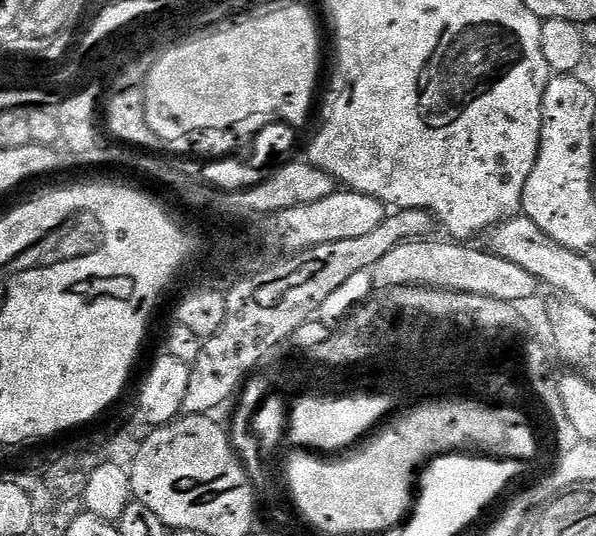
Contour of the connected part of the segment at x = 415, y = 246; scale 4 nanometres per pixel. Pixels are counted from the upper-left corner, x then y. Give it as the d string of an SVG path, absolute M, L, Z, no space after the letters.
M409 241L403 244L404 259L396 251L386 253L380 265L371 270L374 287L380 289L385 283L388 287L396 287L395 289L403 288L405 284L409 288L444 288L448 291L485 295L508 303L534 295L533 277L526 273L526 269L522 269L522 265L502 261L483 249L475 251L472 245L465 245L460 241L440 244L428 242L432 241Z

